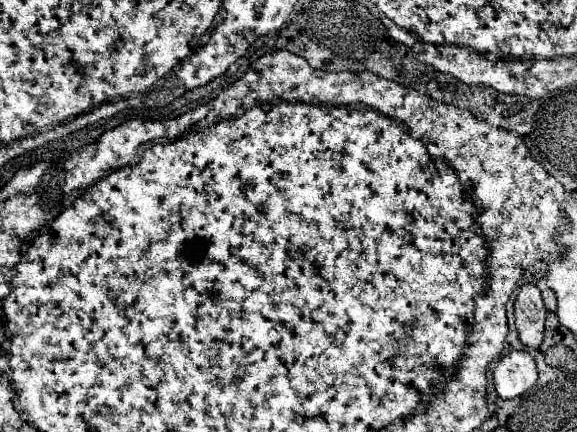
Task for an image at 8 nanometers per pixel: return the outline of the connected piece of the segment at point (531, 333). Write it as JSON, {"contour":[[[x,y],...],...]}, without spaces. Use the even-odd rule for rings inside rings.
{"contour":[[[522,285],[514,303],[516,329],[520,333],[520,341],[528,349],[538,349],[544,339],[544,319],[546,307],[542,303],[540,289],[536,285]]]}

